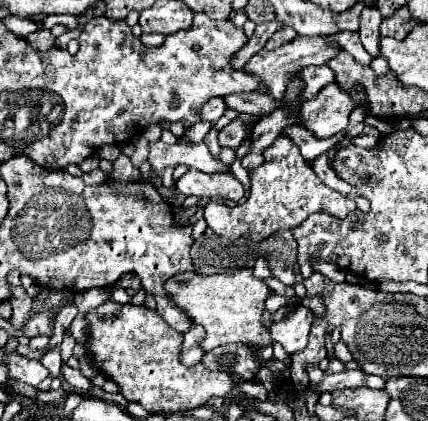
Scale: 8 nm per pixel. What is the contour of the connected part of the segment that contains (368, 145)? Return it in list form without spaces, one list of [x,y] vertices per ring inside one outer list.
[[[365,127],[363,135],[357,137],[357,139],[353,139],[353,143],[361,145],[365,149],[373,149],[377,145],[377,139],[379,139],[379,131],[375,127]]]

